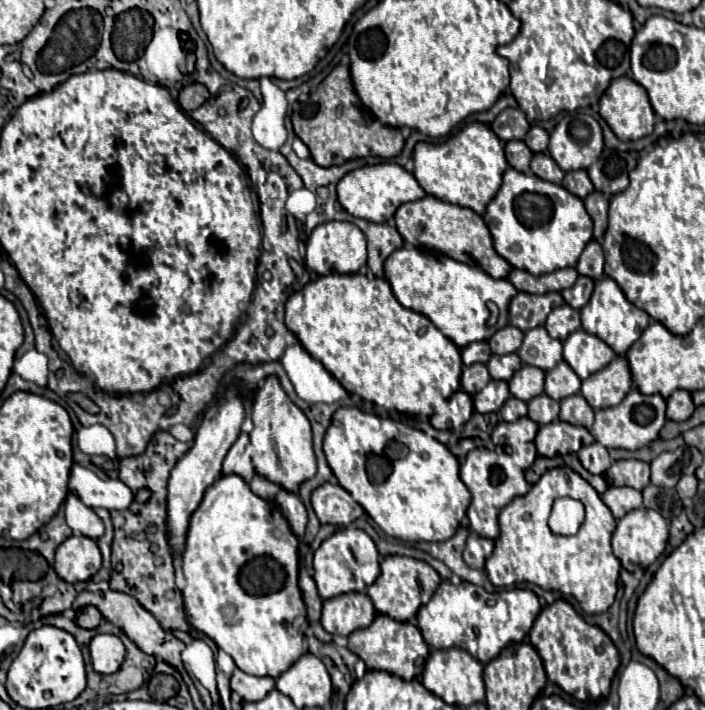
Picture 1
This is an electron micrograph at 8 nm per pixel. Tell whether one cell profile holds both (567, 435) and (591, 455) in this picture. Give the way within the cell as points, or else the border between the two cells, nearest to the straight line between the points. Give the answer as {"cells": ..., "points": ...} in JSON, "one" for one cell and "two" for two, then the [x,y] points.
{"cells":"two","points":[[577,453],[580,451],[580,448],[586,447],[587,445],[594,443],[595,441]]}

